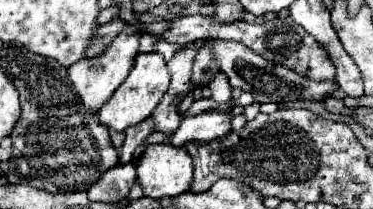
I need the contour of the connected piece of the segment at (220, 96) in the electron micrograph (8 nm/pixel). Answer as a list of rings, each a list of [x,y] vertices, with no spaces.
[[[222,71],[212,77],[212,81],[208,83],[208,89],[212,91],[212,99],[214,99],[216,103],[226,103],[226,101],[232,99],[232,95],[230,95],[232,87],[230,87],[230,83],[228,83],[228,77],[226,77]]]

